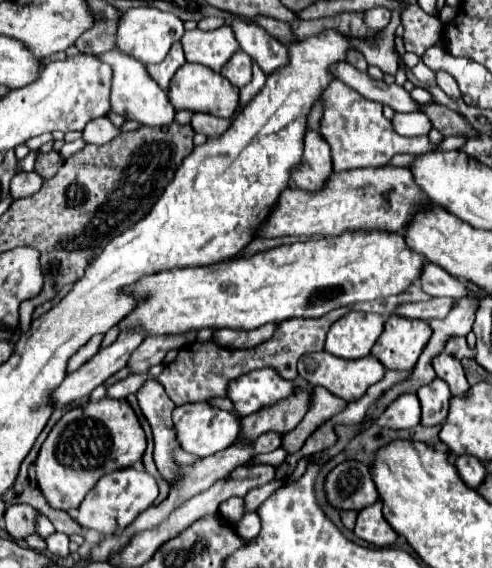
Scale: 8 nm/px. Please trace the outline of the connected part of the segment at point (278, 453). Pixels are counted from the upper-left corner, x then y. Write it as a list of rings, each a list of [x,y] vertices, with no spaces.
[[[283,447],[277,448],[276,450],[266,453],[259,454],[258,456],[252,458],[248,461],[245,466],[252,466],[252,464],[270,464],[274,467],[280,466],[287,457],[287,453]]]

